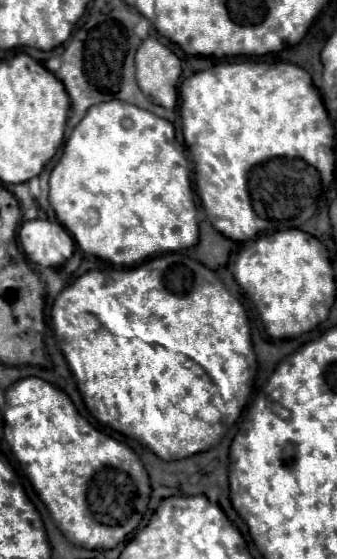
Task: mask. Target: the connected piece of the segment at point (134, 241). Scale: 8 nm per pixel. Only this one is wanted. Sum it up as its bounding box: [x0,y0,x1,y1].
[49,101,199,267]

